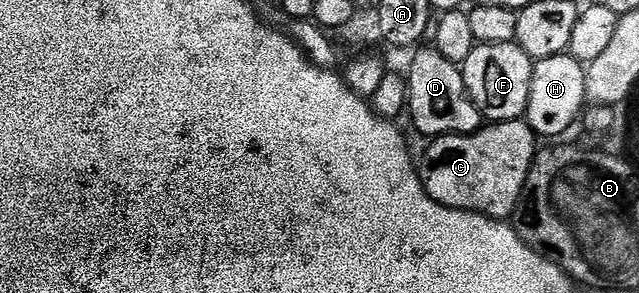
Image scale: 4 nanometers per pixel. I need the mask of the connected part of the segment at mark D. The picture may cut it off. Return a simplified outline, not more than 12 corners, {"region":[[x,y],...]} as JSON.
{"region":[[413,52],[407,112],[426,139],[475,133],[482,113],[461,68]]}

